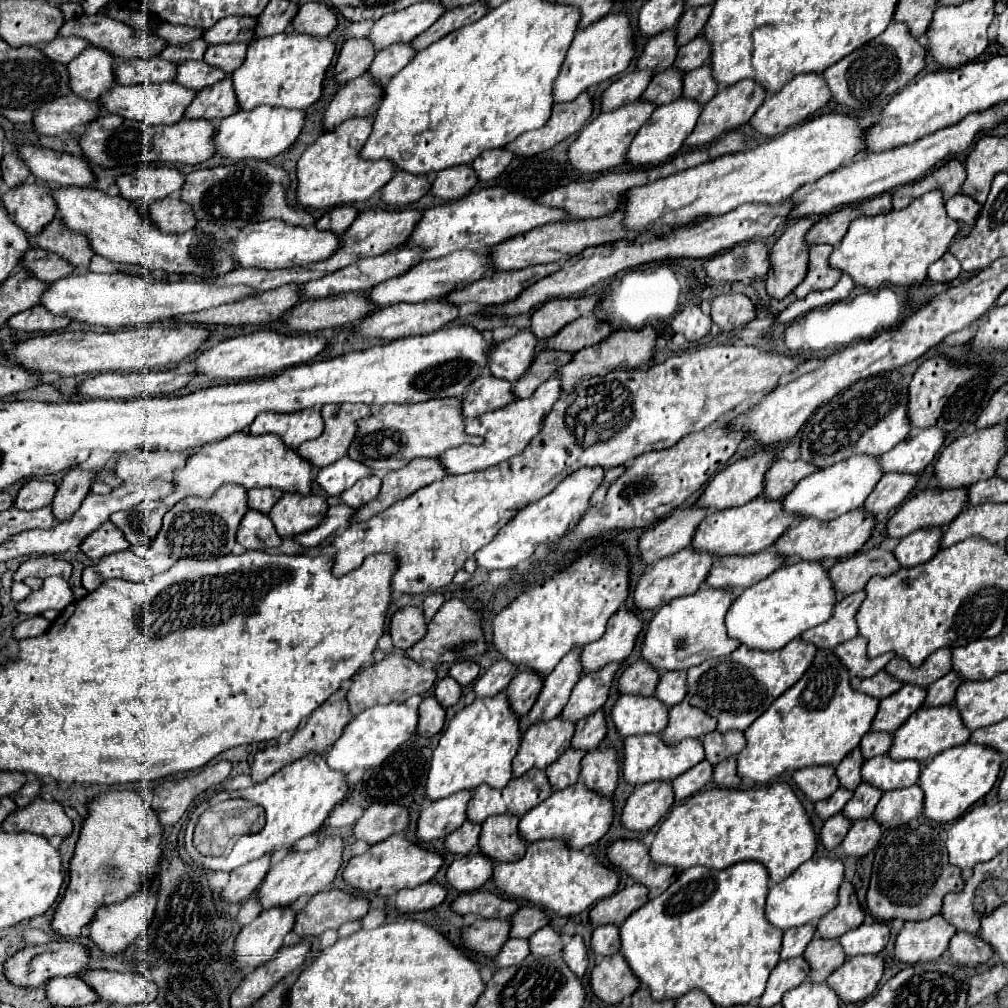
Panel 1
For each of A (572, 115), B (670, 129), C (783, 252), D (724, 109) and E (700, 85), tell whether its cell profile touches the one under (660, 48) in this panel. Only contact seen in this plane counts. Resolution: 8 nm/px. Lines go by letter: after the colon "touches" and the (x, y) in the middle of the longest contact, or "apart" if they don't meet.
A: apart
B: apart
C: apart
D: apart
E: apart

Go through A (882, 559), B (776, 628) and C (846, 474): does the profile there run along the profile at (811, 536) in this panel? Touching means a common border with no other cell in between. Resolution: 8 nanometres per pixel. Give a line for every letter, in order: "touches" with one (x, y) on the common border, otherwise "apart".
A: touches (850, 555)
B: touches (805, 559)
C: touches (831, 519)

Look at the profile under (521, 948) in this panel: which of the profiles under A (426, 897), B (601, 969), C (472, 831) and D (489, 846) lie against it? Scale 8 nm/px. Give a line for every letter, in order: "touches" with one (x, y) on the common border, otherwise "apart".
A: apart
B: apart
C: apart
D: apart

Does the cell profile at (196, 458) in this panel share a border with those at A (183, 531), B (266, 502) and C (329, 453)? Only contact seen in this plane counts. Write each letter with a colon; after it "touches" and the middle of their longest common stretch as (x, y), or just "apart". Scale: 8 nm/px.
A: touches (212, 494)
B: touches (268, 487)
C: touches (305, 459)

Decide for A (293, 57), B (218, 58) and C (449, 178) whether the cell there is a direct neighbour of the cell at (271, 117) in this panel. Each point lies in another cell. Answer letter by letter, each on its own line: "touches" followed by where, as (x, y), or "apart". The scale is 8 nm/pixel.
A: touches (275, 106)
B: apart
C: apart

